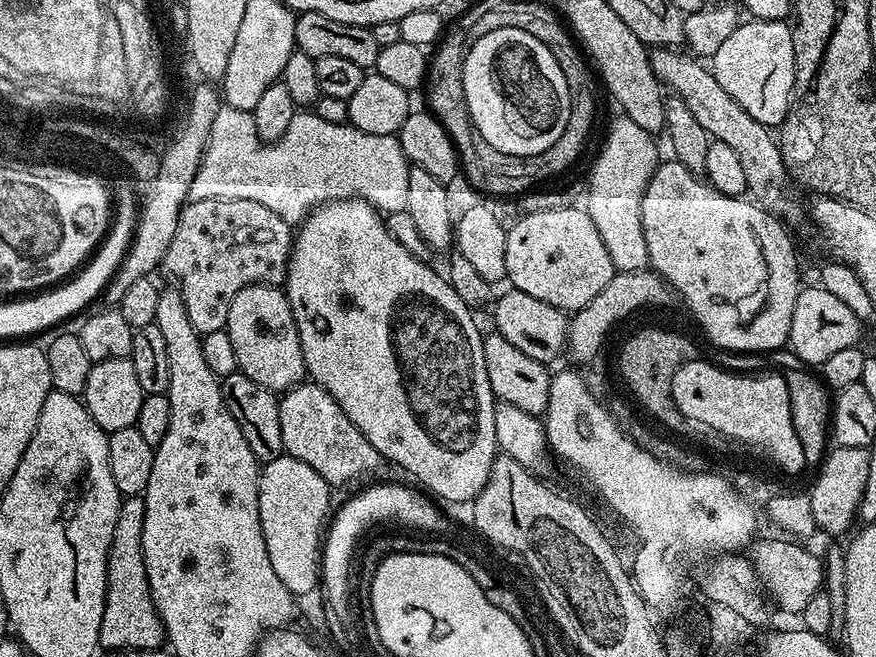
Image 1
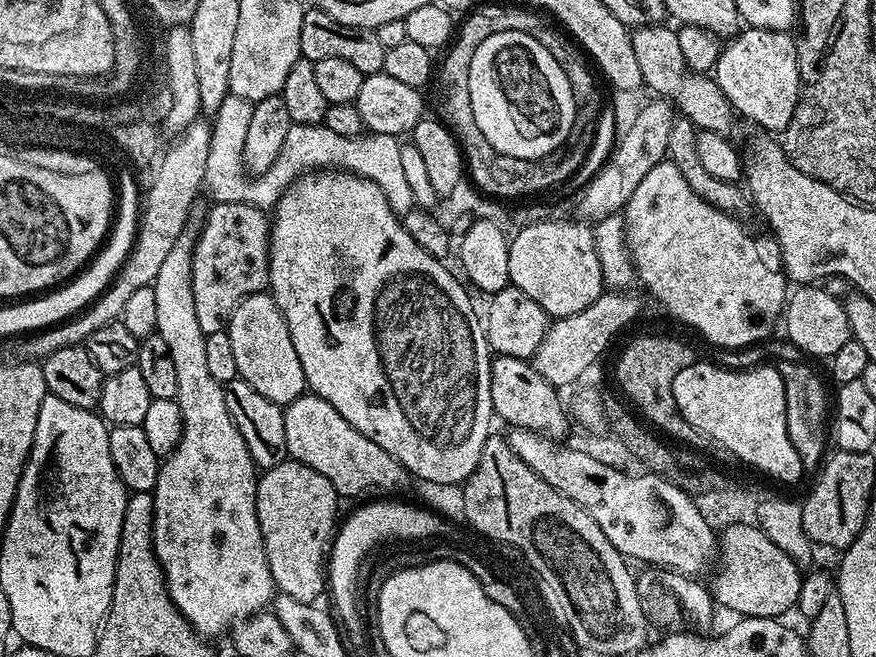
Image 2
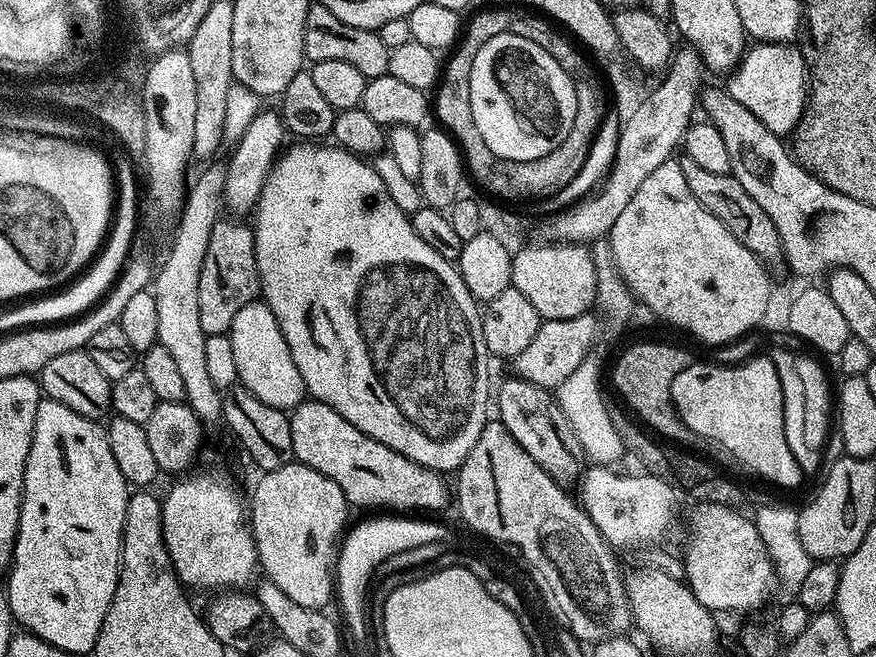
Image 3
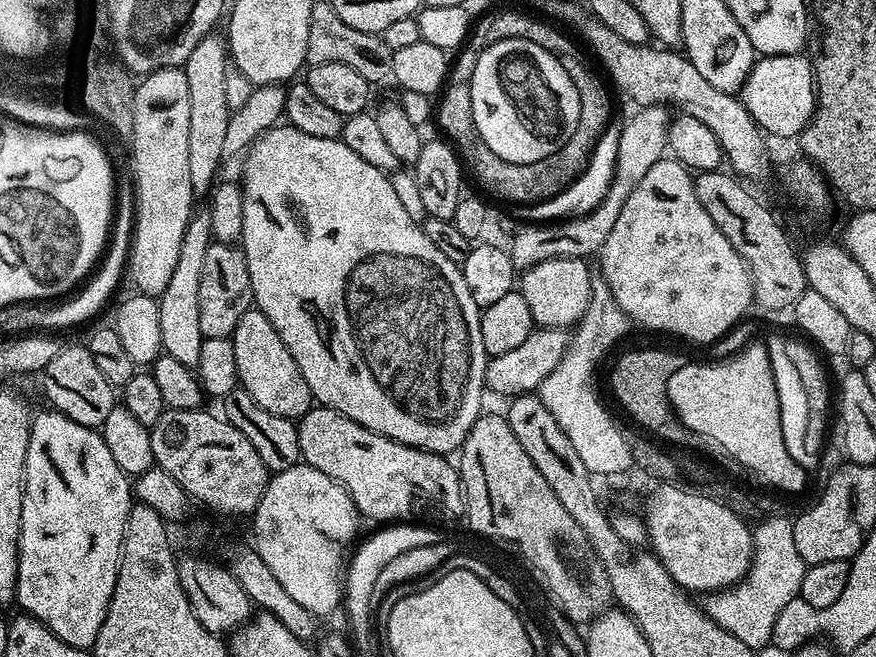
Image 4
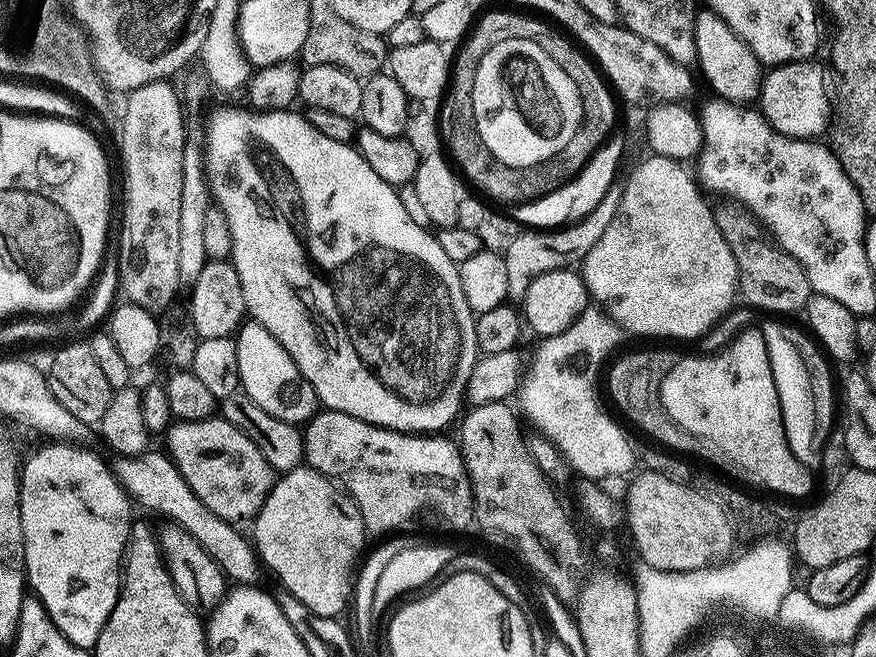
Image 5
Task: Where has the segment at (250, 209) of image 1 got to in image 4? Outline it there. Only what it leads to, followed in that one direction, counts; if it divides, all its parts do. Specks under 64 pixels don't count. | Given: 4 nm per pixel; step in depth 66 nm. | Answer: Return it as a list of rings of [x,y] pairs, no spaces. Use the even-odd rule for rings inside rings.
[[[214,242],[206,250],[202,286],[198,286],[198,326],[202,326],[204,339],[231,337],[238,326],[238,318],[242,318],[253,304],[250,270],[246,270],[243,247]]]

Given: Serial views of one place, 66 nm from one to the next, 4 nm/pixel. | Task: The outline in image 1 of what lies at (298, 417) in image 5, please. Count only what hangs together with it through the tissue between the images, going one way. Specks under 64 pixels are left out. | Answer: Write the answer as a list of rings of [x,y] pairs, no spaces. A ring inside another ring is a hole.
[[[255,284],[246,286],[246,290],[238,290],[234,302],[230,302],[226,330],[238,357],[239,372],[246,374],[246,378],[254,378],[258,386],[283,394],[305,379],[302,342],[298,338],[298,326],[283,287]]]

